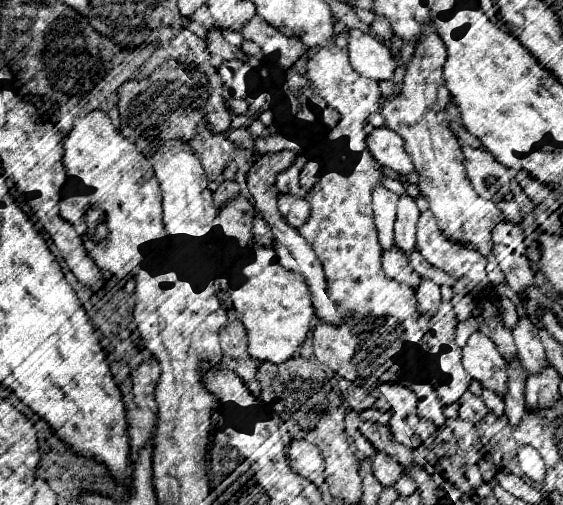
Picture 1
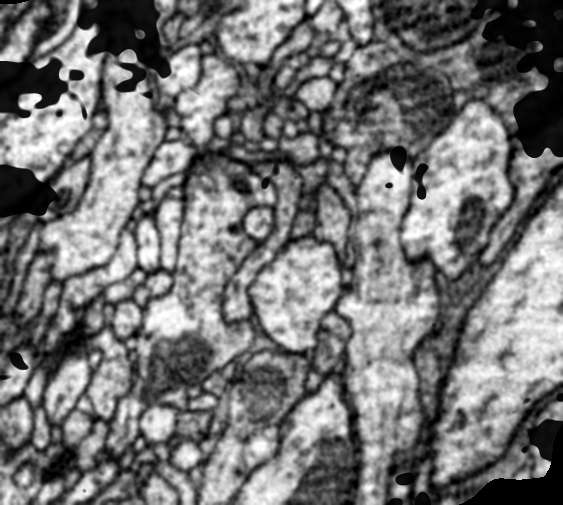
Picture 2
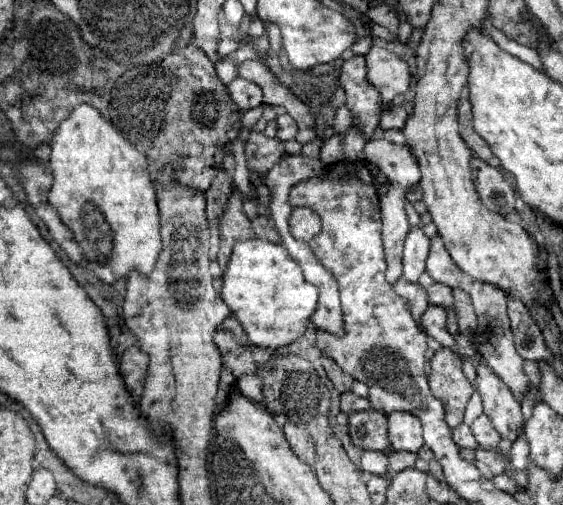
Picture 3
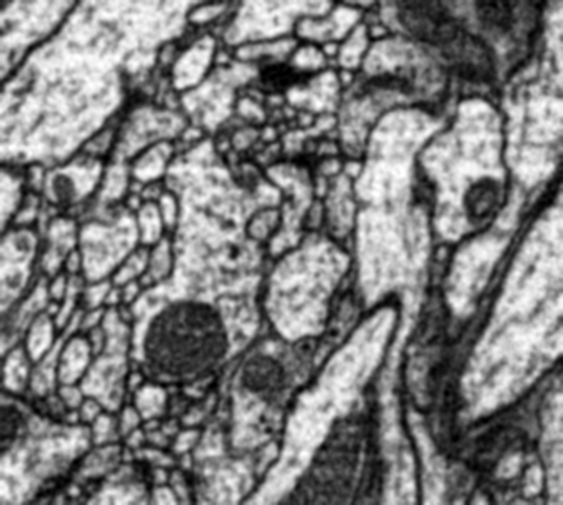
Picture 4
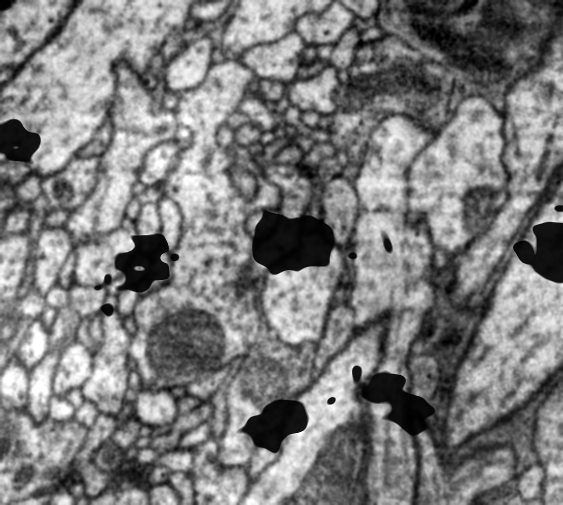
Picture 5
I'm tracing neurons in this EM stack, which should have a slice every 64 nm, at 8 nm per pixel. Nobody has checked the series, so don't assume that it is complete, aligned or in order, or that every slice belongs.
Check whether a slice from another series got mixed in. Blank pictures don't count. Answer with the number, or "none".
none

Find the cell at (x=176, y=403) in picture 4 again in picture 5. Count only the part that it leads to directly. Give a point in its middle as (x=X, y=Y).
(x=186, y=404)

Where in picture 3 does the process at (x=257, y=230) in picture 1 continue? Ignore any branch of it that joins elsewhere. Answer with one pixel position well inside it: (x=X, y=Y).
(x=264, y=227)

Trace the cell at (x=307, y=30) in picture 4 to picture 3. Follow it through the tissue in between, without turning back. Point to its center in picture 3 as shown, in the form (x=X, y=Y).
(x=233, y=10)

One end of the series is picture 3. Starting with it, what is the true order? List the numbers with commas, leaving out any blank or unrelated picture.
3, 2, 1, 5, 4

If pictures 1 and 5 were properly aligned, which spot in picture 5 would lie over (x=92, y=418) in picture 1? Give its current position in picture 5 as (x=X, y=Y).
(x=478, y=405)

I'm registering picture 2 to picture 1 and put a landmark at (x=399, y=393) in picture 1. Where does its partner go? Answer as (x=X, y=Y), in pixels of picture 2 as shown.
(x=155, y=406)

